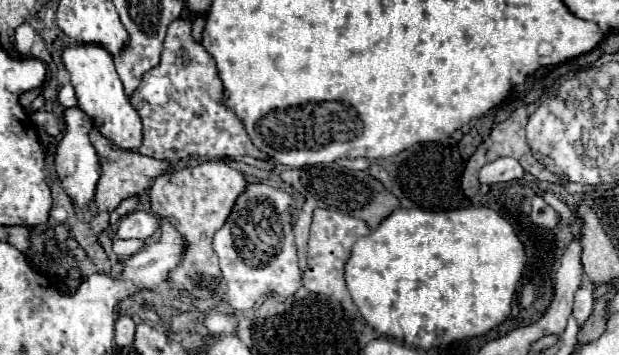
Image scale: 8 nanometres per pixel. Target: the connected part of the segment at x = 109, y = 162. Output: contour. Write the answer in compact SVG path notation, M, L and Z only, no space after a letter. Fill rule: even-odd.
M91 129L89 137L91 137L91 143L95 145L95 151L97 151L99 163L101 163L101 175L99 175L97 189L95 189L95 205L99 211L113 211L125 197L135 195L135 193L145 193L157 175L169 171L167 161L157 161L157 159L145 157L137 151L115 149L113 143L109 139L105 139L97 129Z

